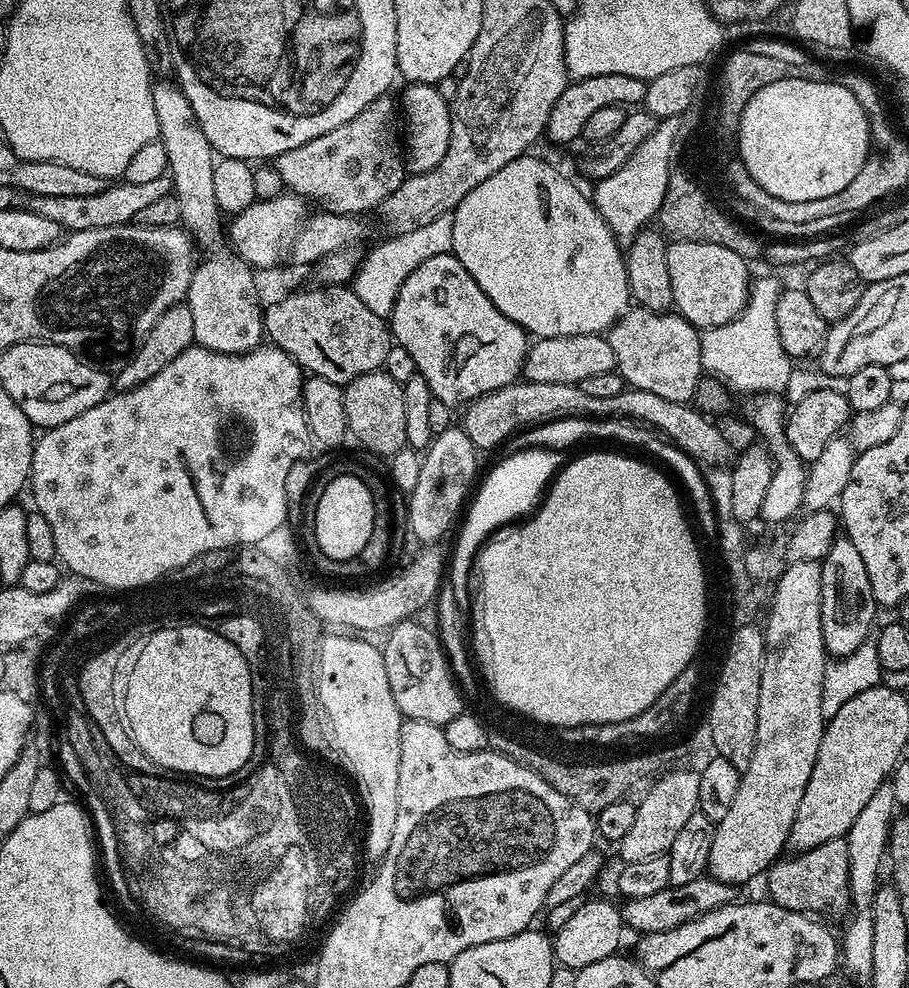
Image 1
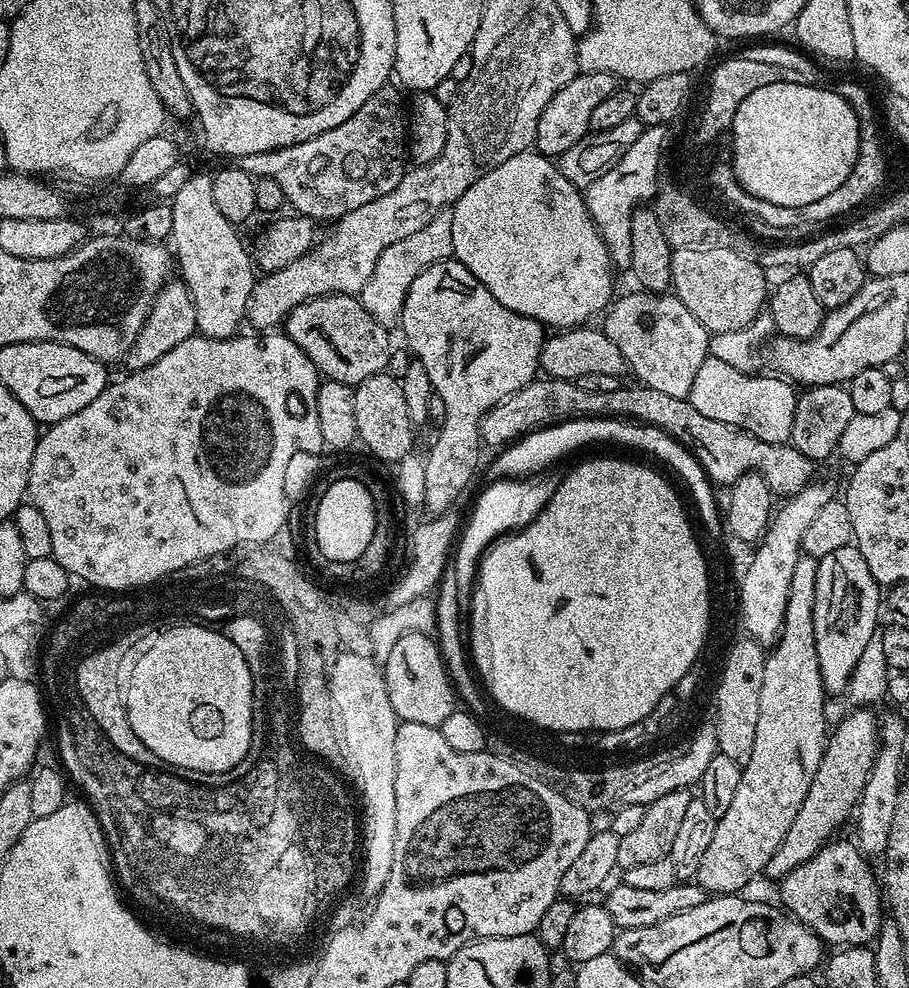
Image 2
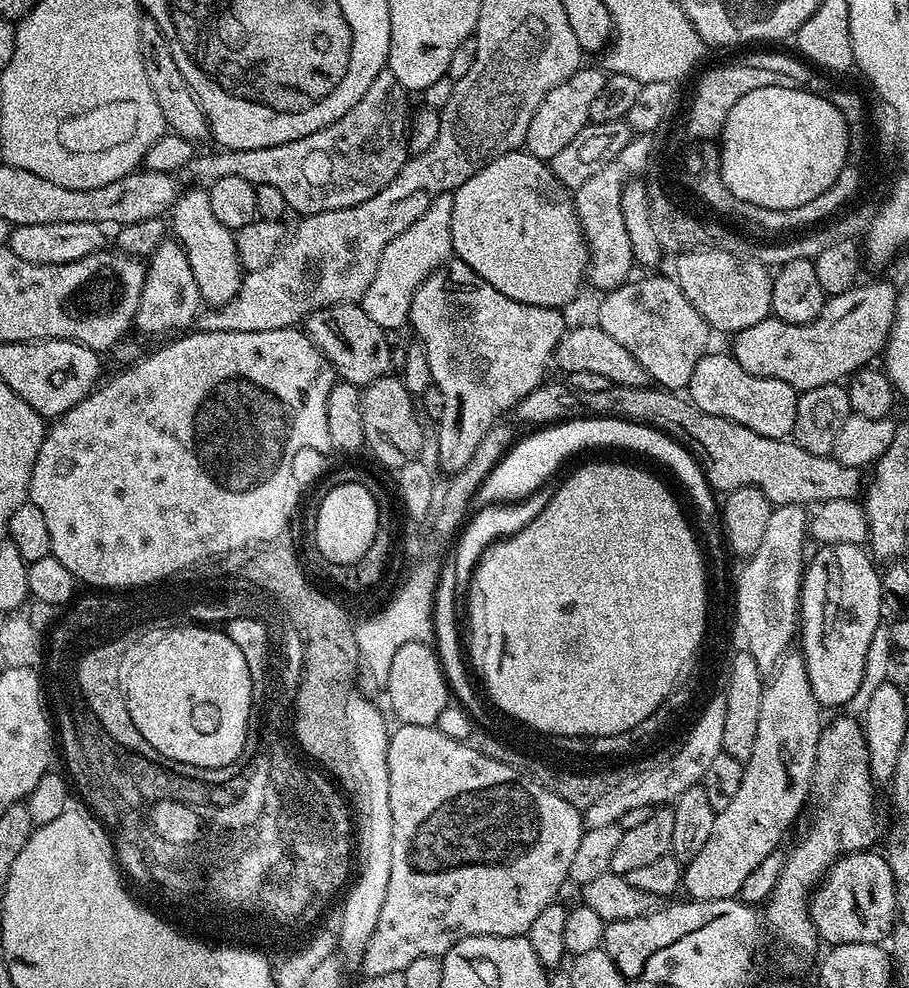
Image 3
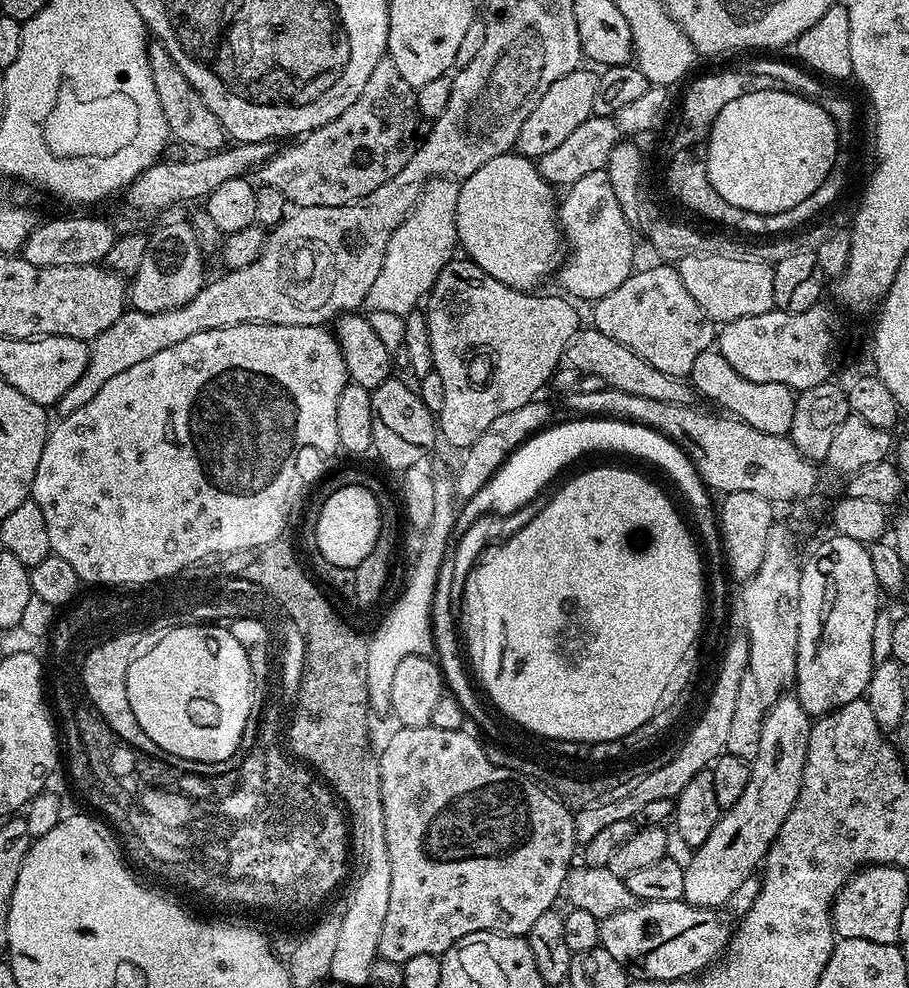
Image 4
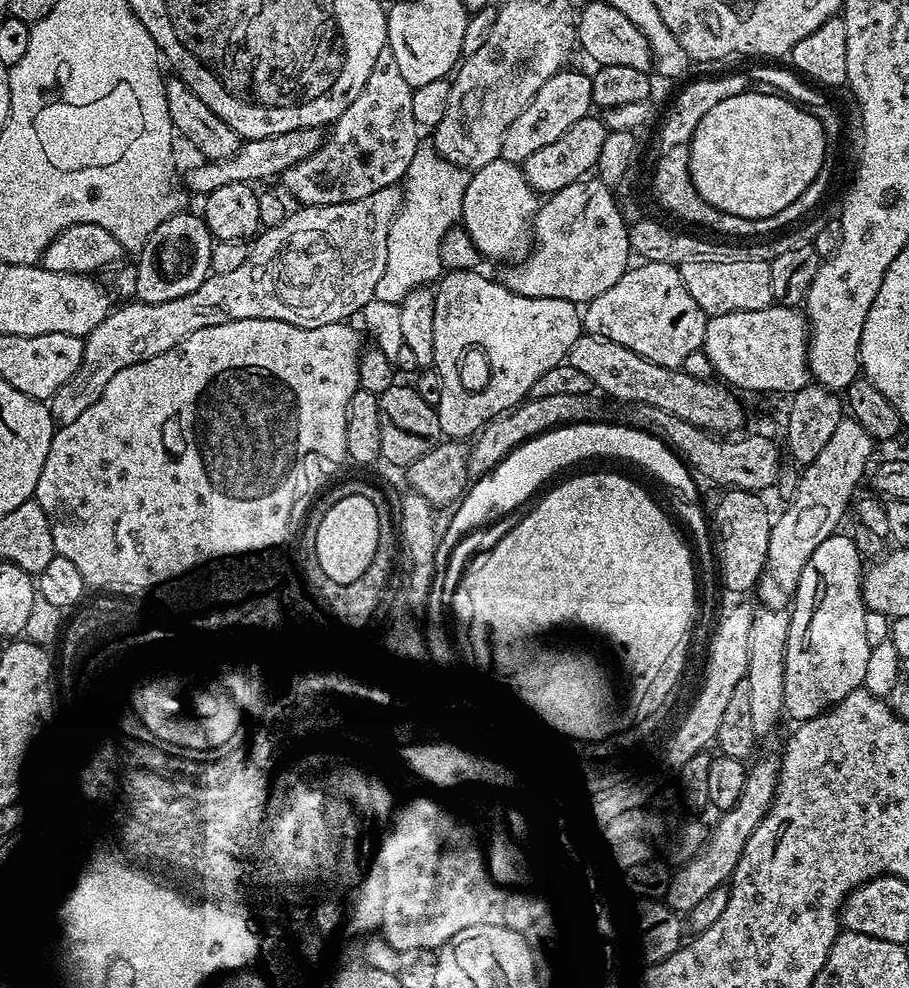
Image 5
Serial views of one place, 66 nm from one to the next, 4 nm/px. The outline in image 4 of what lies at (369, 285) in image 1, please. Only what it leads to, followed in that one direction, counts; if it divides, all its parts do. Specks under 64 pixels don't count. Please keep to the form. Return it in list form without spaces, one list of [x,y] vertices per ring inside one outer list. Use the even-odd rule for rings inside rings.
[[[433,178],[424,185],[420,201],[412,208],[412,213],[401,222],[398,230],[386,246],[382,270],[374,278],[374,286],[368,291],[367,307],[376,312],[385,312],[388,316],[403,318],[421,307],[422,301],[431,292],[438,274],[458,252],[456,239],[456,212],[460,184],[454,180]]]

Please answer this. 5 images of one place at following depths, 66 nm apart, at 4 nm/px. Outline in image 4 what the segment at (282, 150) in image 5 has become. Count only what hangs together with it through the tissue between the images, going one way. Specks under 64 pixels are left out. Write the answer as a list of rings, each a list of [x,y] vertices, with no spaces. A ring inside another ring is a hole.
[[[270,140],[245,144],[236,142],[231,146],[233,148],[224,146],[217,151],[197,155],[197,160],[165,159],[152,164],[128,185],[126,197],[129,206],[136,212],[164,212],[175,204],[188,204],[191,200],[207,201],[211,192],[222,186],[222,182],[230,182],[239,176],[247,177],[248,171],[259,169],[278,151],[277,145]]]

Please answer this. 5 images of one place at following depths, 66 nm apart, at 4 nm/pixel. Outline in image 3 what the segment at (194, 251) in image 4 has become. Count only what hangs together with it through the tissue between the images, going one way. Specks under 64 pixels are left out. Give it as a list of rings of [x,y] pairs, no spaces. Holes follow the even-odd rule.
[[[165,238],[154,249],[152,255],[147,257],[142,298],[138,302],[135,327],[141,328],[148,336],[156,336],[159,332],[180,334],[193,325],[201,308],[198,282],[194,282],[194,270],[190,270],[186,250],[179,240]],[[191,322],[192,325],[190,325]]]

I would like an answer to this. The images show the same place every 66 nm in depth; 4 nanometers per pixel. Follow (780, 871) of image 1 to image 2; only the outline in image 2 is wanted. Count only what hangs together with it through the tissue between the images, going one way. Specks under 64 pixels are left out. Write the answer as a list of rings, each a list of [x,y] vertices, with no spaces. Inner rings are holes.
[[[839,838],[823,844],[802,866],[779,881],[779,903],[825,945],[868,946],[875,941],[882,913],[882,884],[855,843]]]

